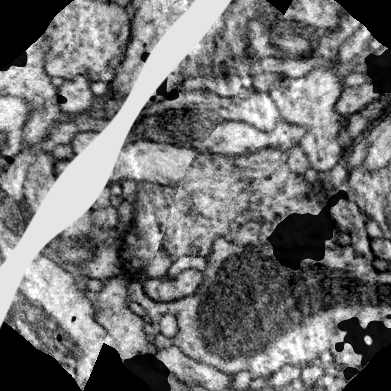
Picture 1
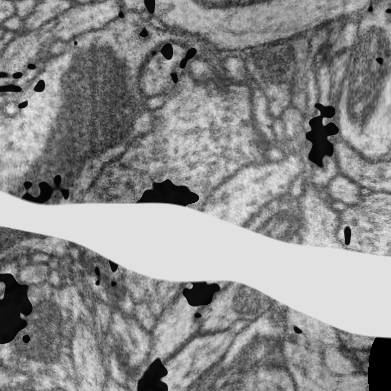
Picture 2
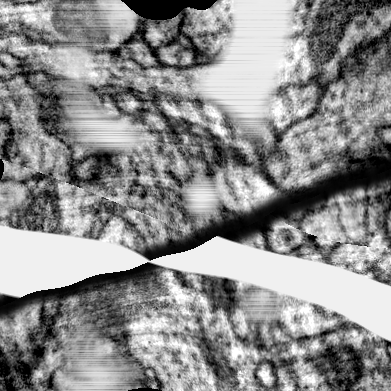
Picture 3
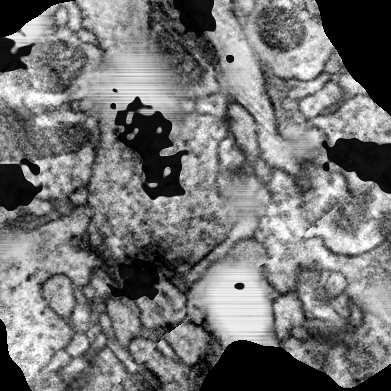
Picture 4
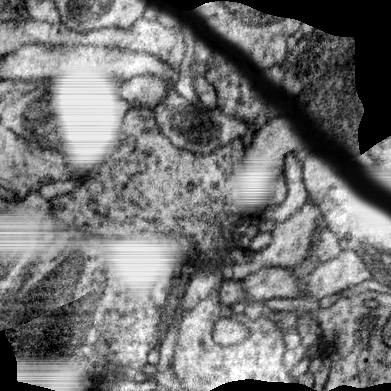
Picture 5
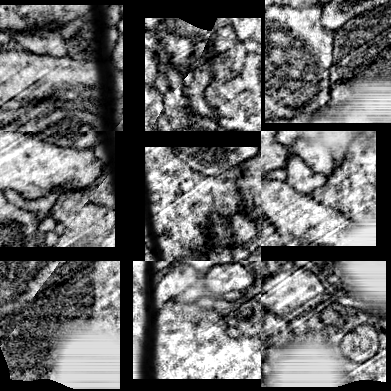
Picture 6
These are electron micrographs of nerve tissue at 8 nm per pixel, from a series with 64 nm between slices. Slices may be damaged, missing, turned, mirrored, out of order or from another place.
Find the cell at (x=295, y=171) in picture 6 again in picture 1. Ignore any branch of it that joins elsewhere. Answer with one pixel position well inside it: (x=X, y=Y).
(x=354, y=99)

